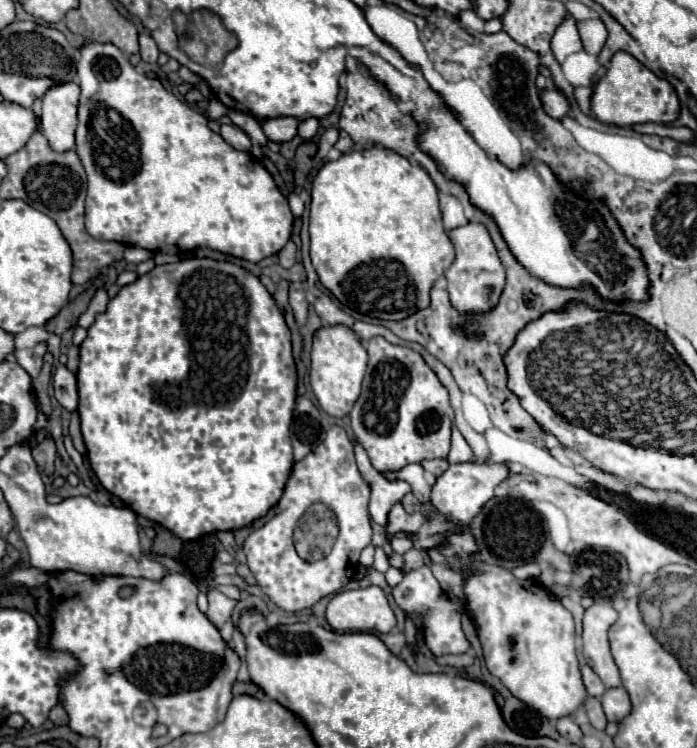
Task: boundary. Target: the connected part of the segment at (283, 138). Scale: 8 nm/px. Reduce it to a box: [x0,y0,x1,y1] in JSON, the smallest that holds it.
[262,118,298,144]

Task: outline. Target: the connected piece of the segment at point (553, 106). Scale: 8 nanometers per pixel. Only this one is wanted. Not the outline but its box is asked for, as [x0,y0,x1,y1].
[540,90,570,120]

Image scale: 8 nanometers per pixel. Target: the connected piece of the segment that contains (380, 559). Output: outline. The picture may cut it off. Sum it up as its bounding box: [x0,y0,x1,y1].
[372,547,390,572]

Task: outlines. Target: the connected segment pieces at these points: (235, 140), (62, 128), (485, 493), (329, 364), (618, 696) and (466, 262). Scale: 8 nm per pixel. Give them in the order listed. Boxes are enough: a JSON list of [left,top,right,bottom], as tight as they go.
[[220,124,250,152],[42,82,80,152],[432,464,508,526],[310,326,368,418],[602,688,632,722],[446,222,504,314]]

